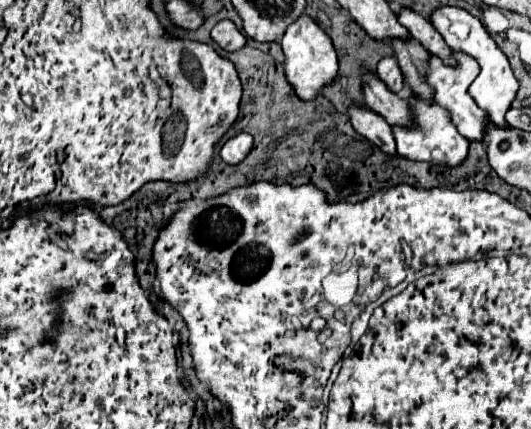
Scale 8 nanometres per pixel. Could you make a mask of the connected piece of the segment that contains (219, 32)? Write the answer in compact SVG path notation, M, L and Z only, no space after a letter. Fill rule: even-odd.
M222 20L212 28L212 40L226 52L234 52L240 50L246 44L244 34L240 34L240 30L234 26L234 22L230 20Z

